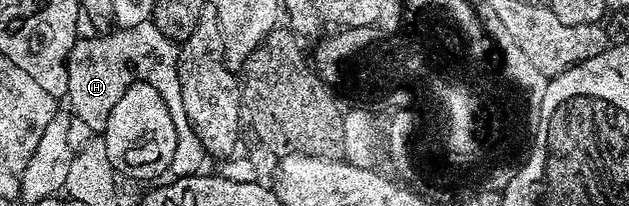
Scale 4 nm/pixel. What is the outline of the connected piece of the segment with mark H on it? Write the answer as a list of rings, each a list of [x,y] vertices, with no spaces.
[[[151,21],[146,23],[139,23],[134,28],[118,33],[118,35],[110,44],[110,48],[106,51],[100,46],[90,46],[84,42],[78,42],[72,48],[71,54],[68,55],[68,70],[67,70],[67,101],[73,112],[76,114],[75,119],[79,120],[90,130],[96,134],[103,133],[106,122],[109,121],[110,114],[113,108],[117,106],[117,102],[122,98],[122,94],[135,83],[136,78],[139,81],[147,82],[152,85],[152,88],[159,92],[159,96],[166,104],[170,118],[174,121],[174,130],[176,134],[176,144],[174,158],[172,159],[169,171],[173,177],[187,178],[197,175],[203,168],[201,168],[204,160],[206,161],[206,153],[200,144],[200,139],[193,132],[193,128],[189,124],[189,119],[186,118],[185,107],[182,103],[181,83],[175,74],[175,66],[179,56],[179,47],[172,41],[165,38]]]

